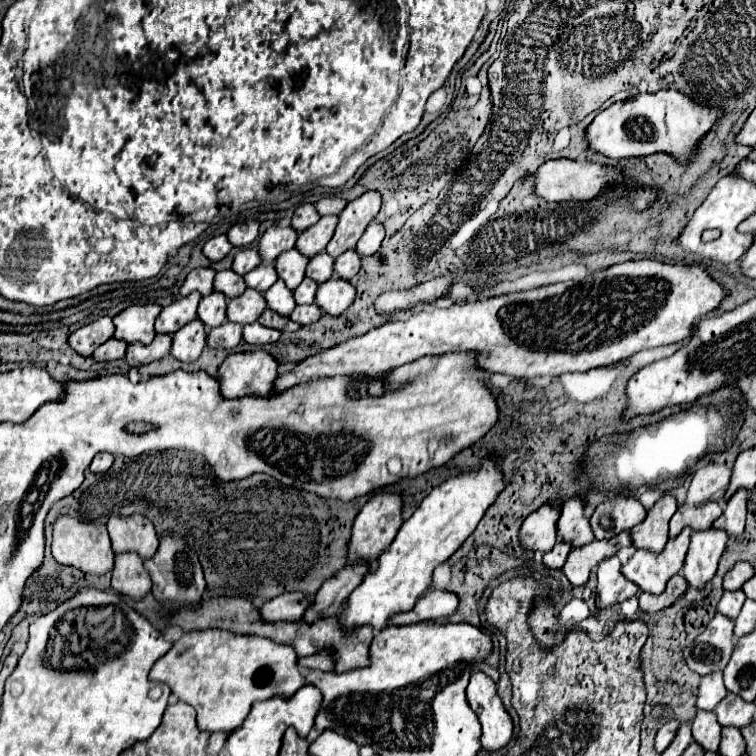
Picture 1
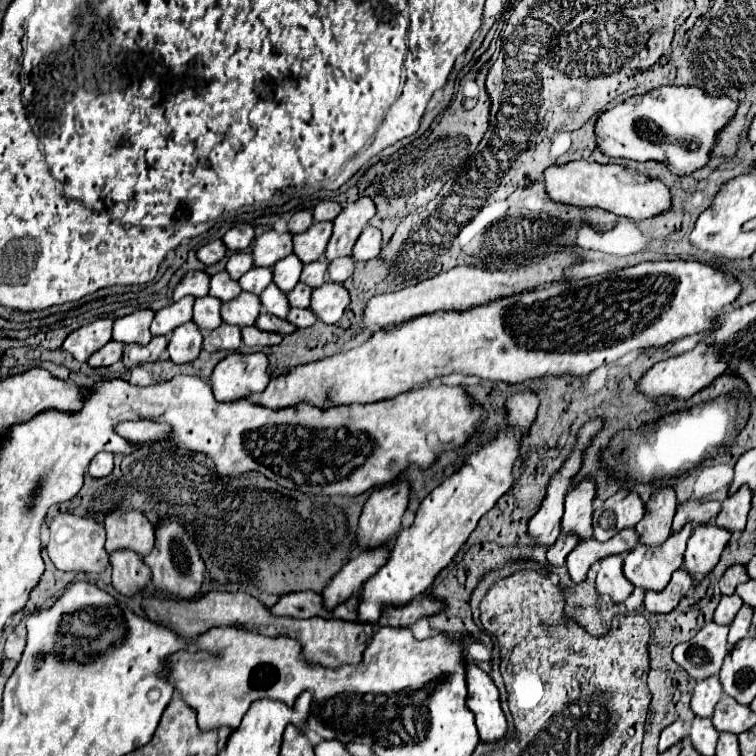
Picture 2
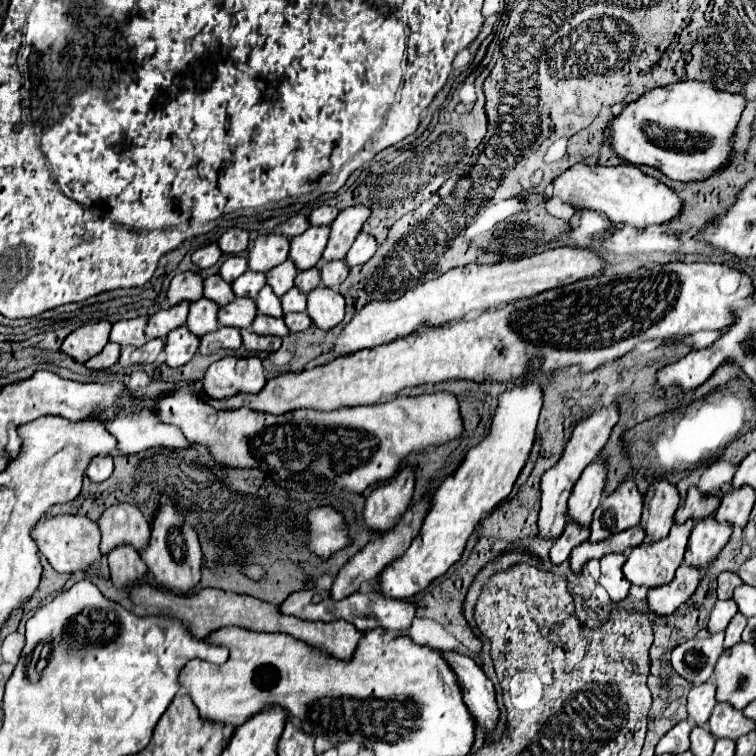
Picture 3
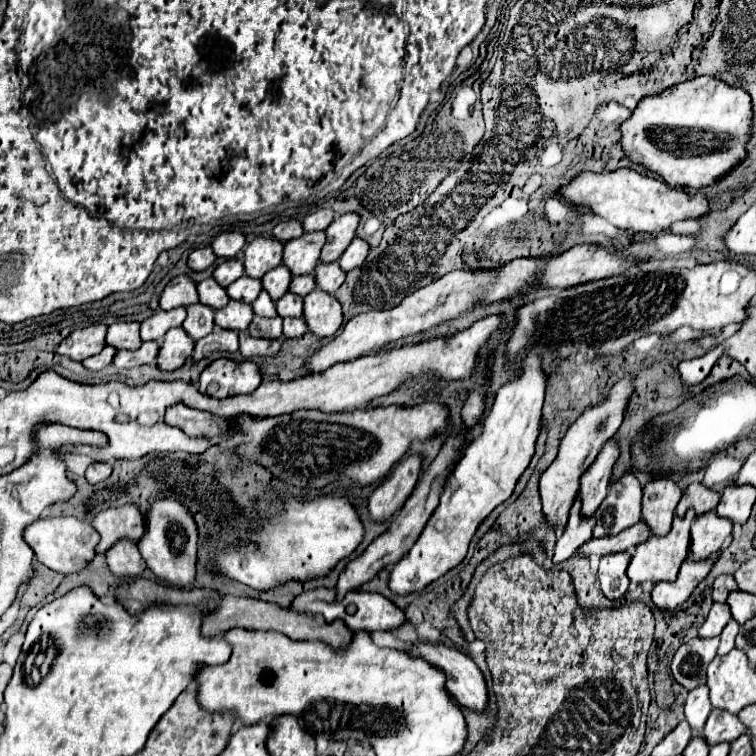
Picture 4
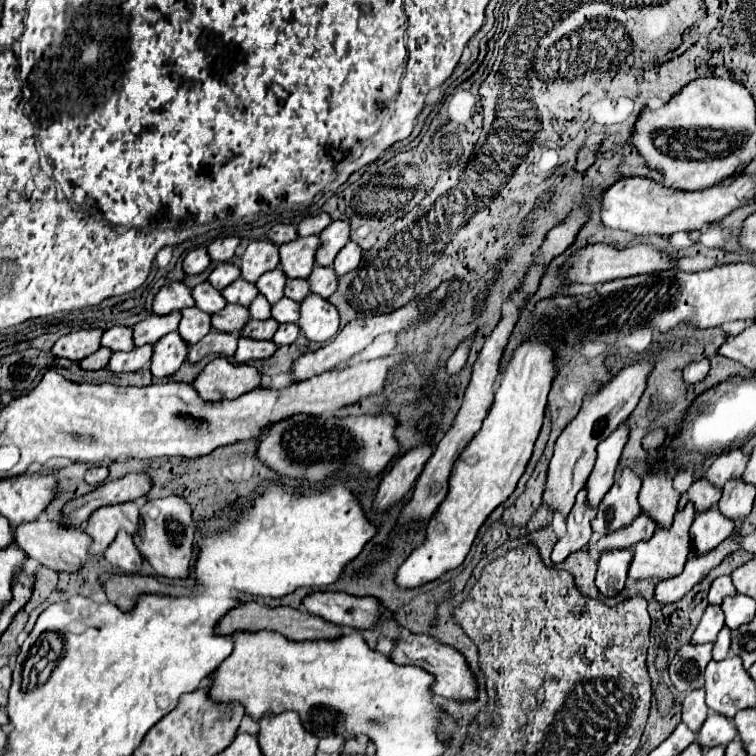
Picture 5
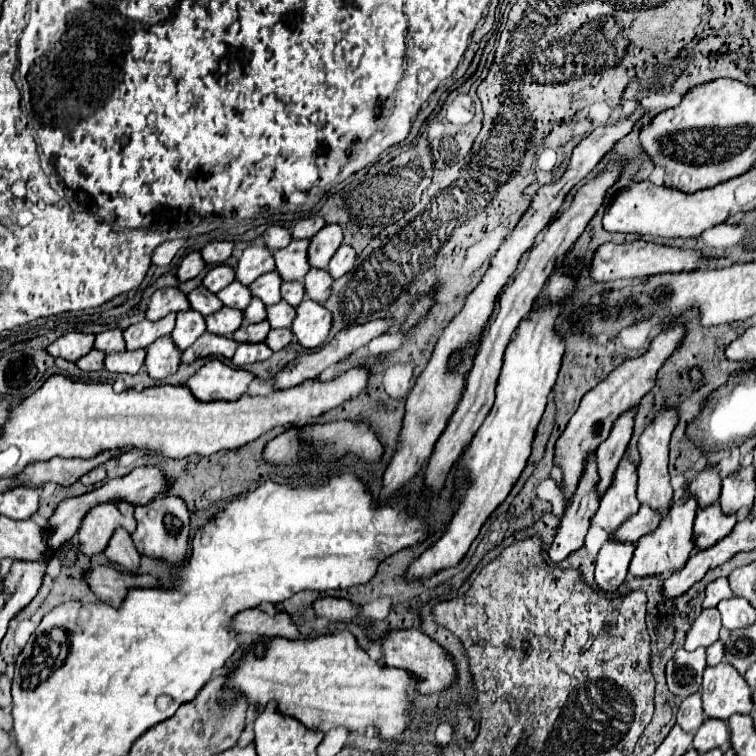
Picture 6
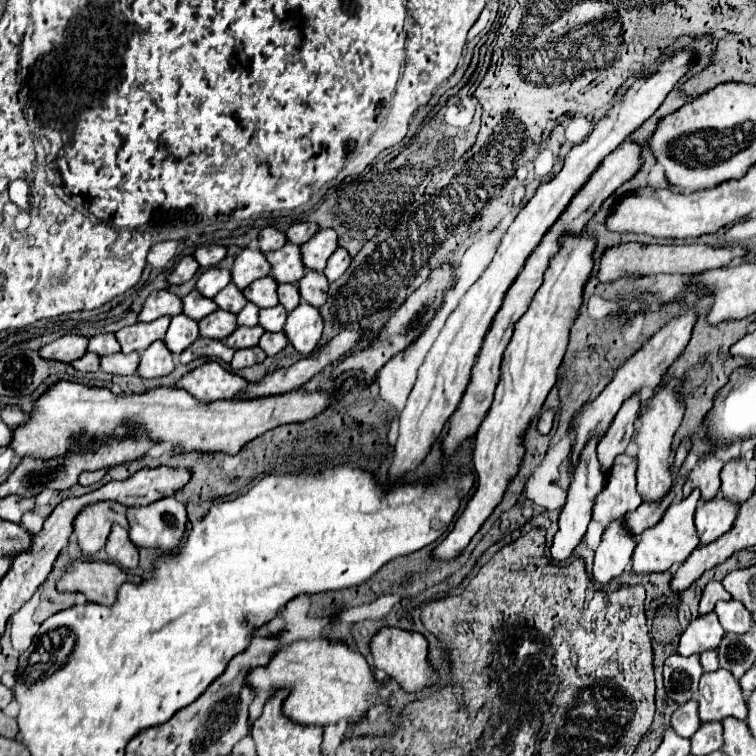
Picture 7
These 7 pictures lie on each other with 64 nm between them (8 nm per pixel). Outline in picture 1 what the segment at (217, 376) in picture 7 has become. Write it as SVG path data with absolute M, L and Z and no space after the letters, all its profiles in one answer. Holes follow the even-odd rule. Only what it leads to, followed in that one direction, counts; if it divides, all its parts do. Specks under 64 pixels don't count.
M264 350L238 352L228 356L218 372L222 396L272 396L274 382L278 378L278 366L280 362Z

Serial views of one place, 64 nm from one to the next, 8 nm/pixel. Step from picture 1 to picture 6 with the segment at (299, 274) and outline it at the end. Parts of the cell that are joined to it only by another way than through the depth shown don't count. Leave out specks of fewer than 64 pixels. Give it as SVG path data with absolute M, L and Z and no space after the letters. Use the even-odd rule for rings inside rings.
M274 270L274 272L268 272L264 276L260 276L258 280L254 280L250 284L250 290L254 296L258 296L266 306L270 304L276 304L280 300L280 286L282 286L282 278L280 274Z

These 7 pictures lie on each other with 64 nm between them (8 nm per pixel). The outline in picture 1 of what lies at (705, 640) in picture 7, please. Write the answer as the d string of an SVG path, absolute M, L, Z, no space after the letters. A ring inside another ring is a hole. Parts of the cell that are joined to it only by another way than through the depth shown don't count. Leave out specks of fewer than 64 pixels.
M734 590L734 592L724 592L724 596L718 602L718 612L722 612L728 618L736 618L740 614L740 608L744 604L746 596L742 590Z

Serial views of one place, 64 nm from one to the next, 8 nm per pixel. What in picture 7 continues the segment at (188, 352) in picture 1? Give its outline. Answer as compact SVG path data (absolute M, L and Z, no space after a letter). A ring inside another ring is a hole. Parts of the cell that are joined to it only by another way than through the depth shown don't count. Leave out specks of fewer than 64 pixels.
M162 340L150 344L146 352L140 354L140 368L138 374L142 378L160 378L168 376L174 370L174 354Z

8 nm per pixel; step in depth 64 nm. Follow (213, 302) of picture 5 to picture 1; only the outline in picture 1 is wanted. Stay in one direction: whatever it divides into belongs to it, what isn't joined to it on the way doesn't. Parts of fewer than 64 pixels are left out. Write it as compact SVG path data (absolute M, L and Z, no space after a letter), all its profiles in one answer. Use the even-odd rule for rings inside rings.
M232 268L222 270L222 272L218 272L218 274L216 274L216 280L214 280L214 290L224 292L228 298L236 298L236 296L240 296L240 294L246 290L244 276L236 274Z

